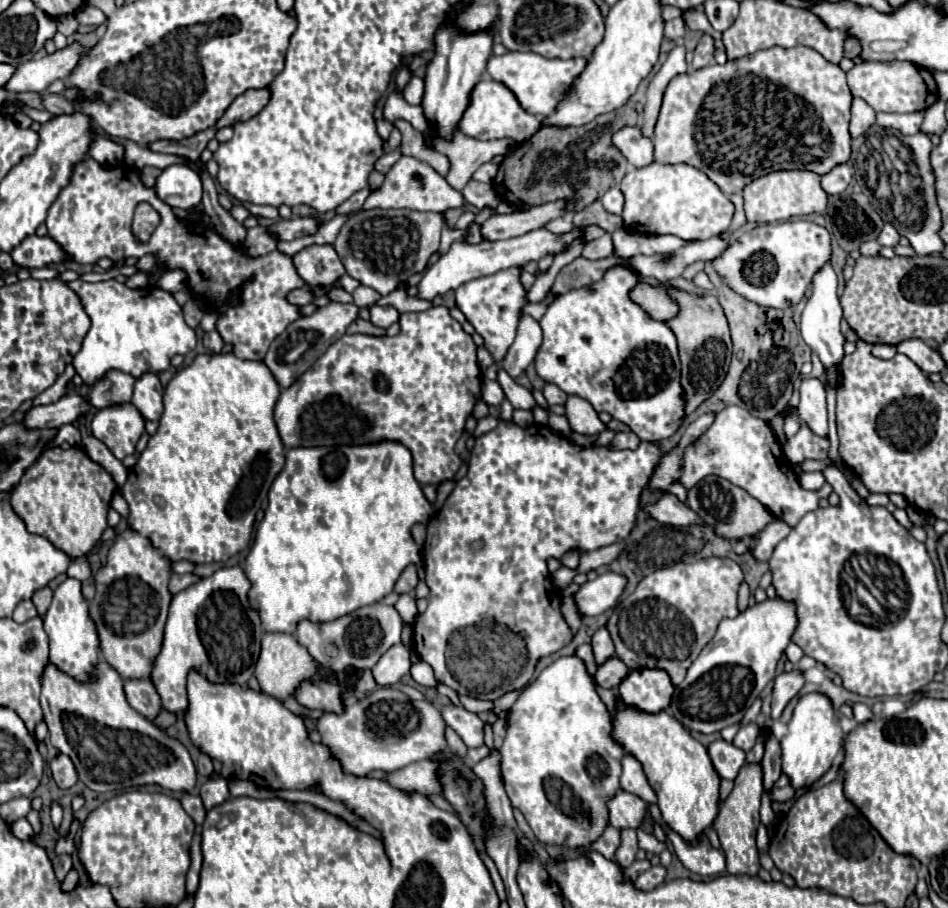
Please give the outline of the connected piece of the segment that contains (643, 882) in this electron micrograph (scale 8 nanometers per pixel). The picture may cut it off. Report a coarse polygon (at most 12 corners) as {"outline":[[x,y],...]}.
{"outline":[[658,864],[642,872],[634,886],[652,890],[664,882],[666,868]]}

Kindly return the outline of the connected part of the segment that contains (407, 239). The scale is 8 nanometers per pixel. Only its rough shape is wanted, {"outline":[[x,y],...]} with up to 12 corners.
{"outline":[[362,210],[334,250],[386,296],[440,246],[440,212]]}

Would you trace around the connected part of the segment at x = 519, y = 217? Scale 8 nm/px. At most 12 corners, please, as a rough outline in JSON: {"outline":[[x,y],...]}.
{"outline":[[564,202],[496,214],[480,224],[482,240],[504,240],[564,216]]}

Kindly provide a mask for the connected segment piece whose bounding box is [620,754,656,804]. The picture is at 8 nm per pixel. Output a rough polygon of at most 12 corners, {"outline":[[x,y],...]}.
{"outline":[[632,754],[622,758],[620,788],[656,802],[642,764]]}

